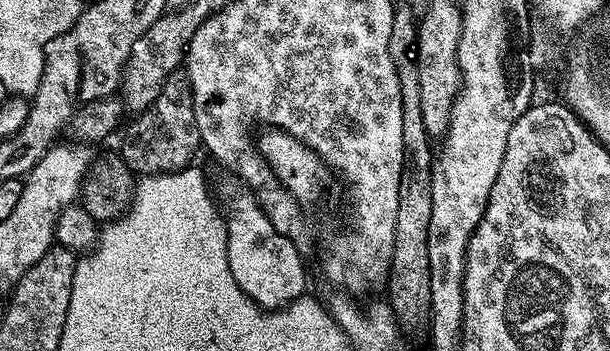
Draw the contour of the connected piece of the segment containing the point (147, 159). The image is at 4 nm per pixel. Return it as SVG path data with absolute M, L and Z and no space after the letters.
M185 70L168 74L160 94L147 108L141 109L130 125L125 125L122 136L122 161L131 172L142 176L157 176L163 172L177 172L189 165L200 152L202 139L196 126L196 110L190 89L190 79Z

